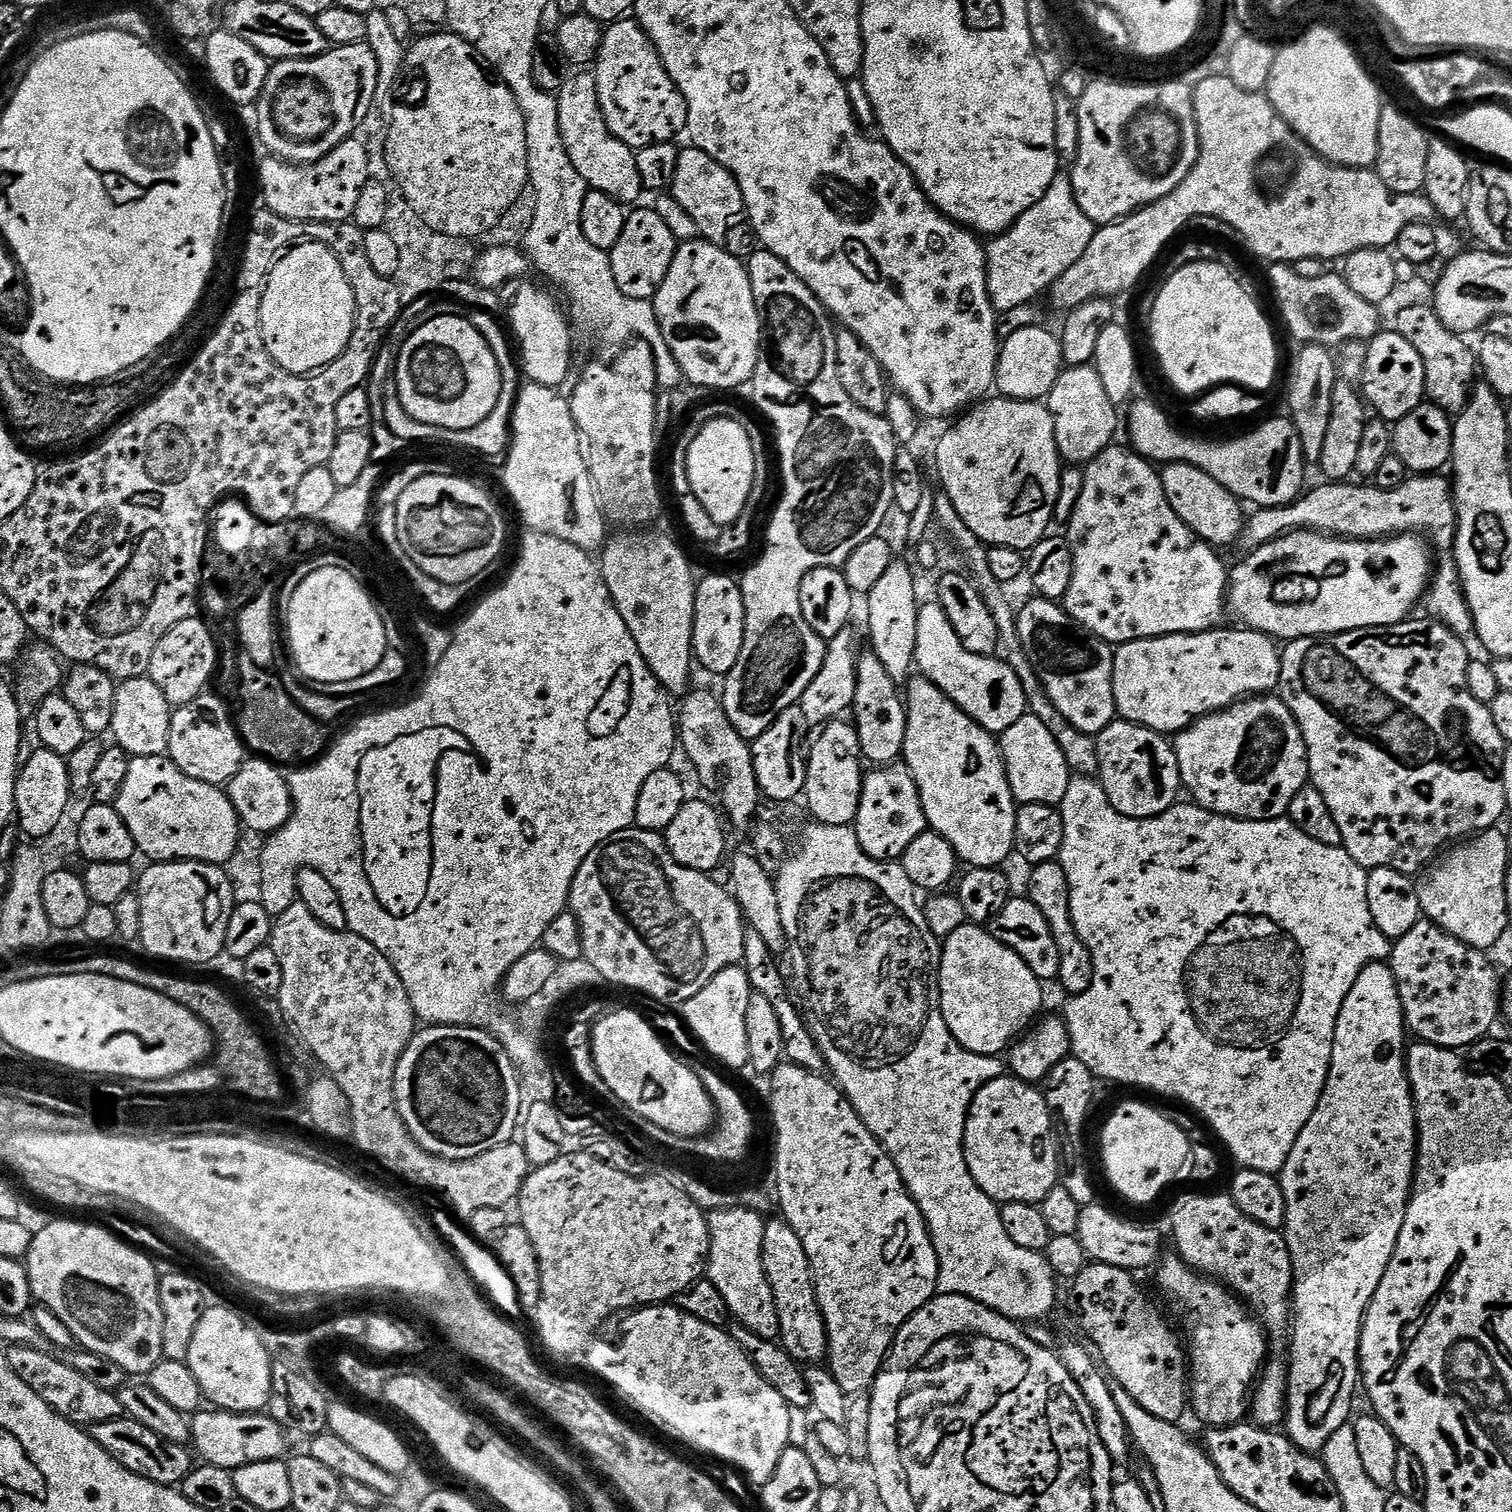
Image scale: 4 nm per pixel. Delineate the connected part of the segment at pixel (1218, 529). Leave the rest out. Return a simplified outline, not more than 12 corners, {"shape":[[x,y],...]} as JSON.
{"shape":[[1189,464],[1159,469],[1166,502],[1199,540],[1237,543],[1246,512]]}

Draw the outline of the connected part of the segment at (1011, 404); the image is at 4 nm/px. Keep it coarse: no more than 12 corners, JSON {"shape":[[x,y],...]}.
{"shape":[[997,395],[936,444],[950,508],[1031,550],[1062,459],[1047,403]]}

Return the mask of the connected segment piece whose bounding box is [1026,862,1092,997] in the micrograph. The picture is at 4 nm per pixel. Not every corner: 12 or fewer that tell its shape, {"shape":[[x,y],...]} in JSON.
{"shape":[[1059,863],[1037,864],[1027,899],[1050,926],[1058,984],[1077,996],[1092,987],[1092,959],[1068,916]]}

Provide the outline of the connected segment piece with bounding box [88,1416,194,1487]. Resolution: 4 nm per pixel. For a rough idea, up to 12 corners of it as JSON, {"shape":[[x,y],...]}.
{"shape":[[136,1420],[91,1425],[88,1435],[124,1469],[164,1487],[194,1464]]}

